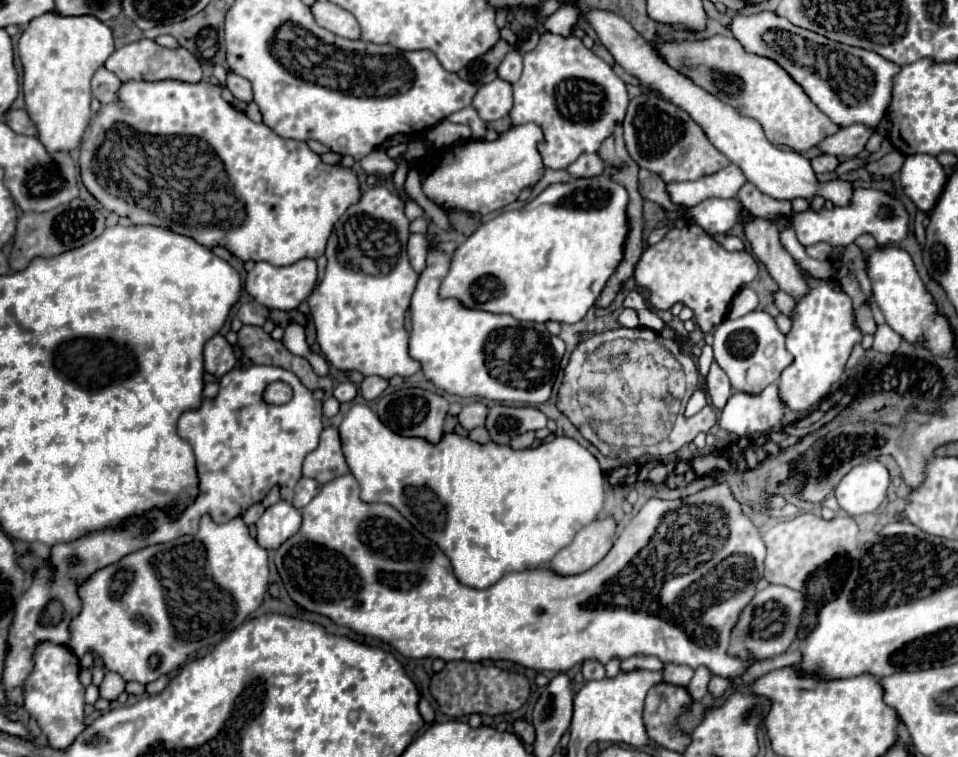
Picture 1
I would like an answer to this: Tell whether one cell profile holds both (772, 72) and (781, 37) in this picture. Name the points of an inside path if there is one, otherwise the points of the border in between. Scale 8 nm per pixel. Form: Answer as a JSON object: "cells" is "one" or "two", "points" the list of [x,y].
{"cells":"two","points":[[729,33],[735,36],[735,39],[749,53],[762,55],[779,63],[803,87],[803,91],[807,93],[816,106]]}

